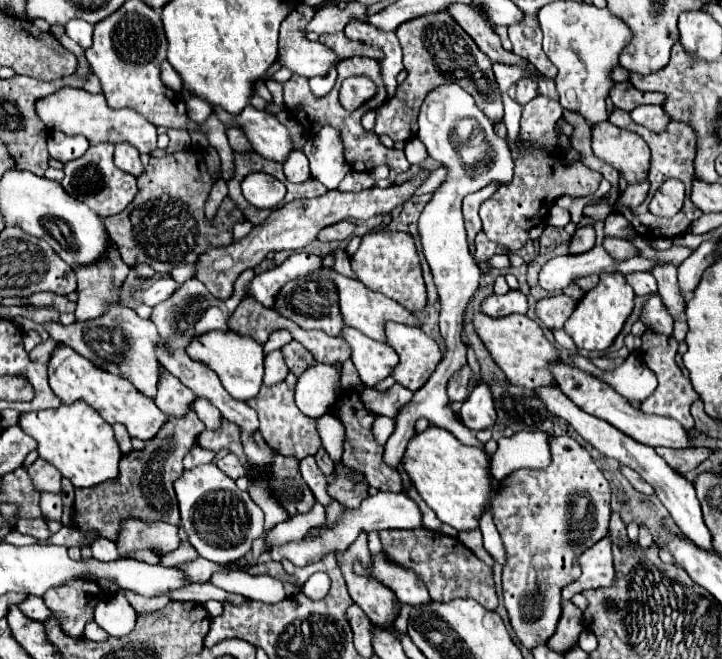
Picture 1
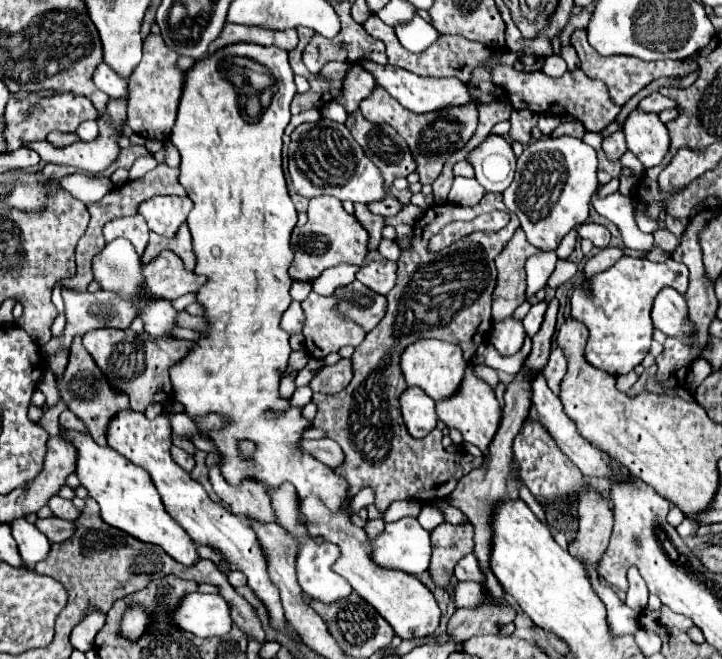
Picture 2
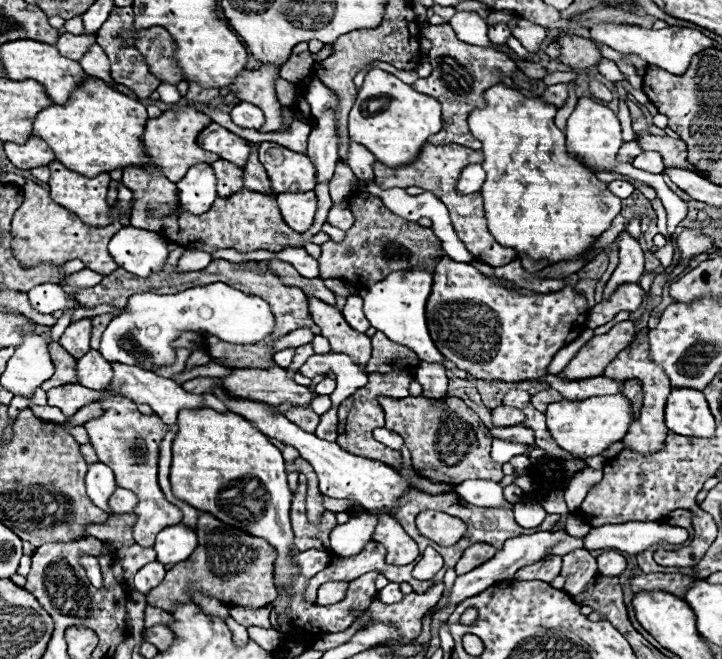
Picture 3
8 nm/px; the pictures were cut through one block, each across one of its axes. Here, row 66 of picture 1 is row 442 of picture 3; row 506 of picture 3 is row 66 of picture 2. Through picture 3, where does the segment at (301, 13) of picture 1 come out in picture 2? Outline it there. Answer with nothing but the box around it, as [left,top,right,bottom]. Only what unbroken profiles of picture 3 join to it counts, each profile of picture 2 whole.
[360,62,480,114]

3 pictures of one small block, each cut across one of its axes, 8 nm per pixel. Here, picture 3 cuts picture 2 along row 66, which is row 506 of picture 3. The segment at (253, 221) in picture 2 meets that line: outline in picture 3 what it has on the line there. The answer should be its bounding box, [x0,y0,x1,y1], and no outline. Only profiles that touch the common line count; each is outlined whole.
[170,408,298,636]

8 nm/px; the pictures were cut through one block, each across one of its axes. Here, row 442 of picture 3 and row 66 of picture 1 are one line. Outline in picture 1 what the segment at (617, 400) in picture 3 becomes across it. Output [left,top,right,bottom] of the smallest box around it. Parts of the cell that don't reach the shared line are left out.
[538,2,630,128]

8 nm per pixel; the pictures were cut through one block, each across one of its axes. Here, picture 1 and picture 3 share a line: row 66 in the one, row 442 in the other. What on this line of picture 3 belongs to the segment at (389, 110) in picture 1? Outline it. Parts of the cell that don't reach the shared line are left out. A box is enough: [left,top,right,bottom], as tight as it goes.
[380,396,504,486]

